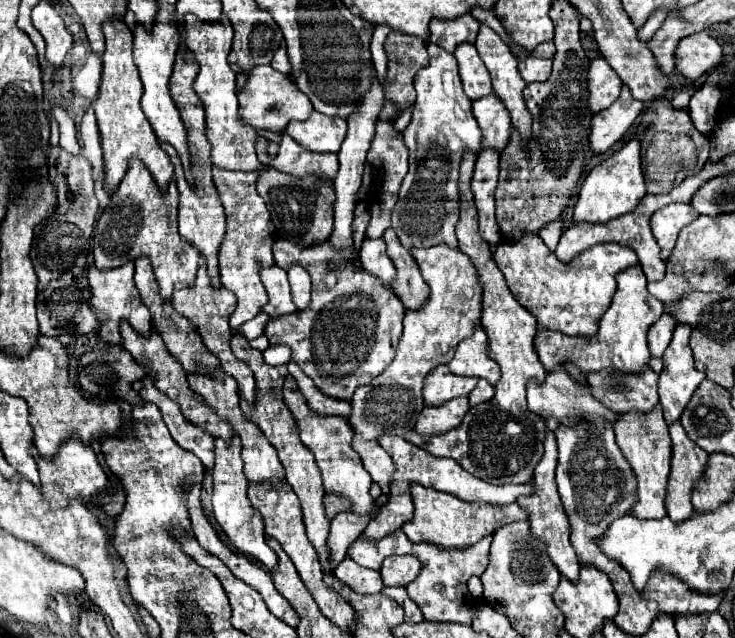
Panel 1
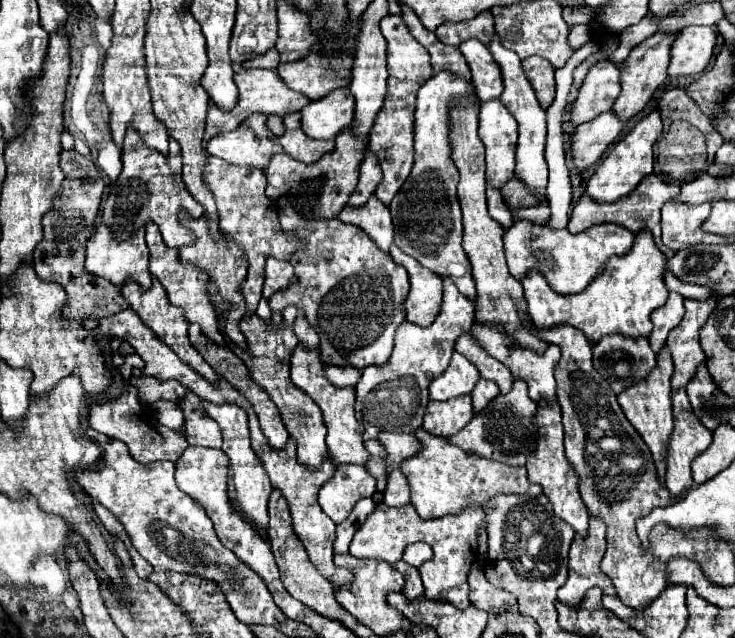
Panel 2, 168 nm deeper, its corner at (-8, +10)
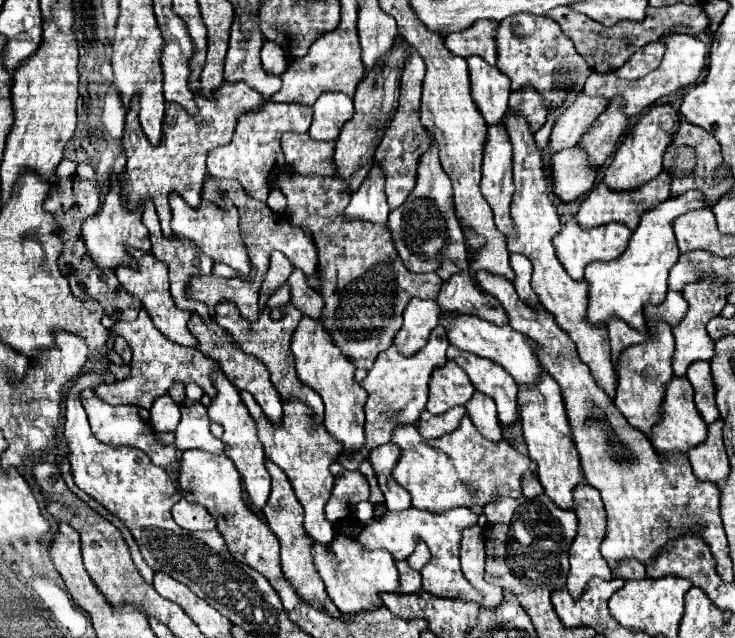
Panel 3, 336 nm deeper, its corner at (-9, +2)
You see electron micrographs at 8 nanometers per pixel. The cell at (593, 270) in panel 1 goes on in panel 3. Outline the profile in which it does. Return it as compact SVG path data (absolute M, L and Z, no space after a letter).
M570 219L568 223L562 225L562 231L552 239L552 243L556 249L556 257L564 265L568 275L576 281L582 281L584 269L592 261L612 261L612 259L620 257L628 245L628 241L630 241L630 235L632 235L632 231L620 223L608 223L608 225L600 225L596 229L590 229L590 231L582 231L578 227L576 219Z

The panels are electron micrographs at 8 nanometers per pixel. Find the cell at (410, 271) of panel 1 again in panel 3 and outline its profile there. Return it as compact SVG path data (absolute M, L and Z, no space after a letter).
M434 299L410 301L404 309L404 325L394 339L396 347L404 355L414 355L416 351L420 351L426 345L430 331L440 323L440 317L442 311Z

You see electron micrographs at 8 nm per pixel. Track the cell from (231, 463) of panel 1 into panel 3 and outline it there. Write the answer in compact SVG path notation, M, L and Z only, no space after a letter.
M216 371L212 373L212 379L214 379L214 387L218 389L218 395L212 399L210 407L208 407L208 417L210 421L214 423L220 423L224 427L224 453L234 461L238 473L242 475L242 481L244 481L244 487L246 487L246 493L250 497L250 501L254 503L256 509L262 509L270 497L270 475L266 471L266 457L264 457L264 451L262 451L262 445L256 437L256 425L254 425L254 419L250 417L246 405L242 403L240 395L238 395L238 389L226 379L226 375L222 371Z

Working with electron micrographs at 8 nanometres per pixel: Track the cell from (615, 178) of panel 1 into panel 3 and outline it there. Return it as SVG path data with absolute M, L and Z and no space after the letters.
M658 105L650 109L636 127L626 135L620 149L614 153L612 163L608 165L602 183L612 191L632 191L660 175L662 171L662 155L666 147L672 141L672 135L678 129L678 113L672 109L672 105Z

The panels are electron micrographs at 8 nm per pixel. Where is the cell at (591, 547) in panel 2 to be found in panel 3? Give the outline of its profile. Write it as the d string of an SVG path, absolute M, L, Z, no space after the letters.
M586 483L576 487L576 517L578 517L578 535L570 547L570 573L568 573L568 583L566 583L566 589L574 599L578 599L584 593L584 589L592 577L600 577L604 581L614 579L612 569L606 565L606 561L600 555L600 545L606 535L604 505L602 505L600 493Z

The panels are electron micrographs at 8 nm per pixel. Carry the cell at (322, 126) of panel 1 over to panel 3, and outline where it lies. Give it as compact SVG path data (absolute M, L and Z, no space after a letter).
M324 93L314 105L310 137L316 141L334 141L342 125L354 115L354 103L344 93Z

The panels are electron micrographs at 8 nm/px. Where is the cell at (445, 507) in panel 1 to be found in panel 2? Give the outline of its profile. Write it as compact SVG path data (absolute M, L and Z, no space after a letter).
M423 427L415 429L413 435L419 439L421 449L401 463L401 471L411 487L411 503L423 519L461 513L471 503L483 507L497 493L521 493L527 497L541 493L541 485L529 483L525 467L501 465L497 461L477 457L475 453L453 445L445 437L427 433Z

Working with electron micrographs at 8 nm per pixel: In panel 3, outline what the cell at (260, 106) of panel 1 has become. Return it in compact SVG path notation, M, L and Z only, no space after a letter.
M238 81L238 83L224 83L216 91L214 101L208 101L208 99L196 95L196 103L200 109L196 117L188 117L188 113L184 109L180 109L178 104L166 103L162 143L158 147L152 147L150 141L144 139L144 133L138 123L138 99L136 97L132 99L130 111L126 115L122 147L124 147L128 163L122 173L122 181L120 181L122 201L126 203L126 207L130 211L134 211L136 207L144 207L146 201L154 201L156 213L160 217L162 233L168 239L172 237L172 229L170 229L172 213L170 213L170 205L168 205L170 193L176 191L180 197L184 197L184 201L188 201L190 207L198 209L200 191L202 191L204 177L206 177L208 151L218 145L228 145L232 139L232 133L236 129L238 117L244 113L262 109L268 103L268 99L264 99L262 93L256 93L256 89Z

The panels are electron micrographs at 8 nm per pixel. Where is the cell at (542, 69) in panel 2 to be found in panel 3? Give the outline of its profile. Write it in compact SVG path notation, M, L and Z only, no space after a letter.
M524 87L518 91L510 93L510 109L516 109L516 113L524 115L530 123L532 131L538 131L548 115L548 107L544 97L540 97L540 93L536 93L536 89Z

